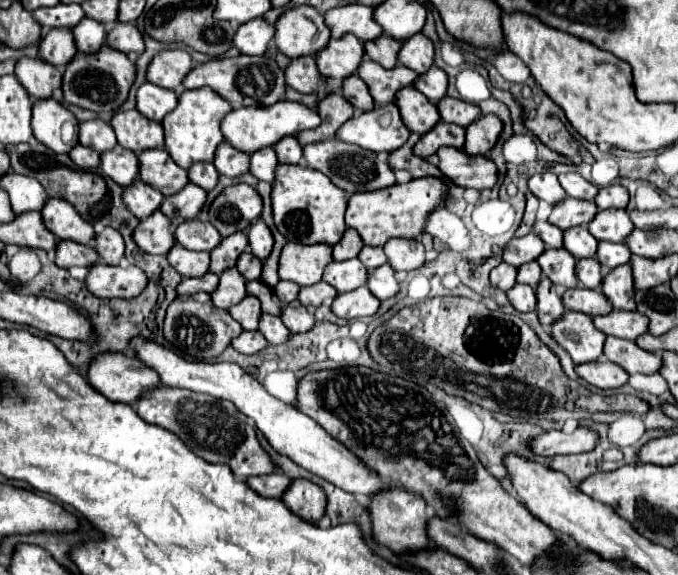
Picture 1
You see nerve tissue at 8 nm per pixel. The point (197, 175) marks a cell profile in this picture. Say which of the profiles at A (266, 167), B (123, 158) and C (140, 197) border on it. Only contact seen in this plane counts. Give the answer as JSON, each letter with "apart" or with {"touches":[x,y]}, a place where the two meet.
{"A":"apart","B":"apart","C":"apart"}

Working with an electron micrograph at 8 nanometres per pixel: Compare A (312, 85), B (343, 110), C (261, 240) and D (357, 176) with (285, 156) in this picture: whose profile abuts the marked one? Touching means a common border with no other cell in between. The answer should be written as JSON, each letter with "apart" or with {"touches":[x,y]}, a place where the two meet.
{"A":"apart","B":{"touches":[299,142]},"C":"apart","D":{"touches":[303,155]}}

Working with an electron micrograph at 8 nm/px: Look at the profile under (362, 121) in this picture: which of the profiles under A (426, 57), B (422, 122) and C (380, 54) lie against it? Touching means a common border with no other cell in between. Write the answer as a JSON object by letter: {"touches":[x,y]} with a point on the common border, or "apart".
{"A":"apart","B":{"touches":[401,118]},"C":"apart"}

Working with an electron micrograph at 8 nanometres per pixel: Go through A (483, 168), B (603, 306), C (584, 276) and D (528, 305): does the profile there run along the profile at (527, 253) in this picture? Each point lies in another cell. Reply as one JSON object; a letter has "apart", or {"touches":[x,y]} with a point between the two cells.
{"A":"apart","B":"apart","C":"apart","D":"apart"}

